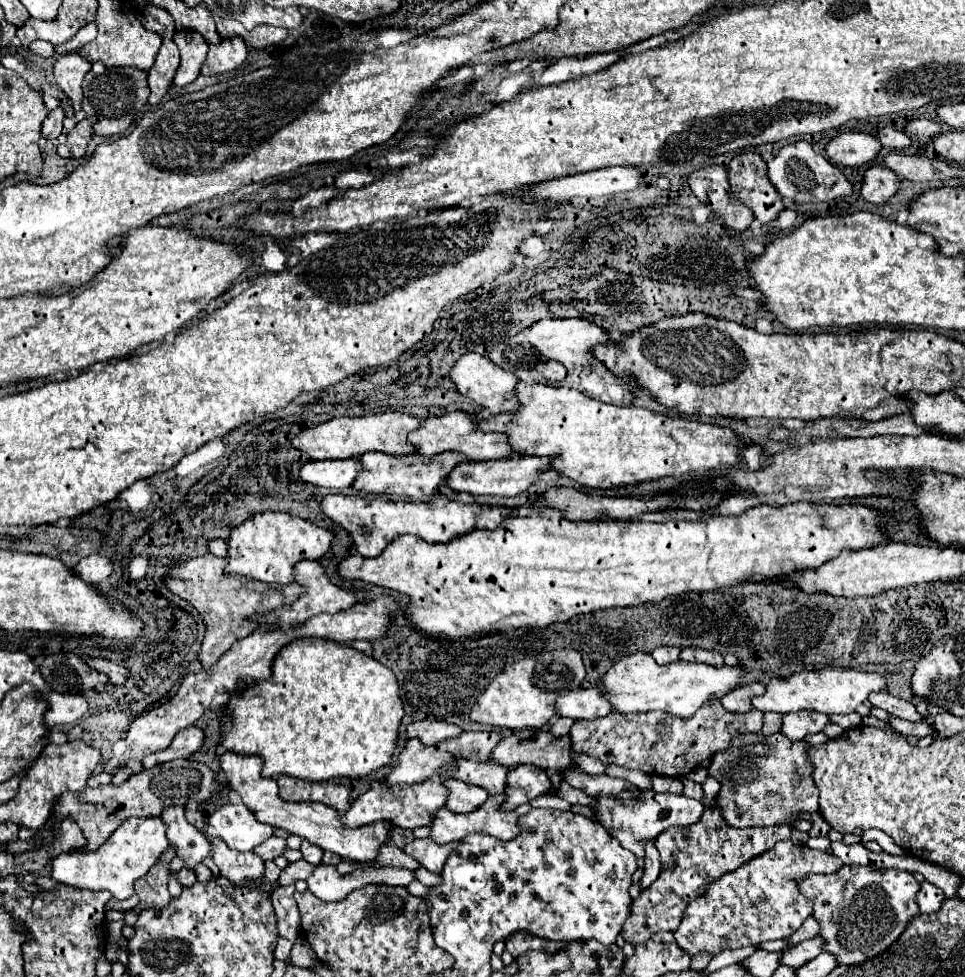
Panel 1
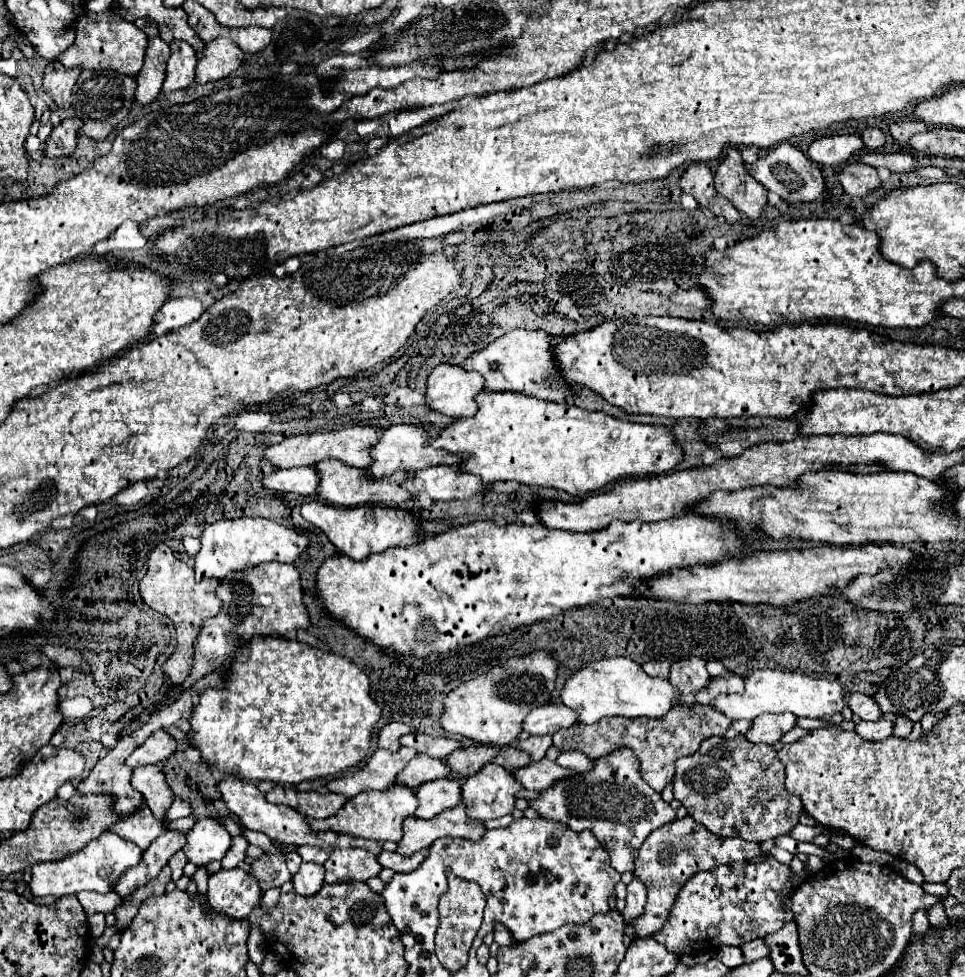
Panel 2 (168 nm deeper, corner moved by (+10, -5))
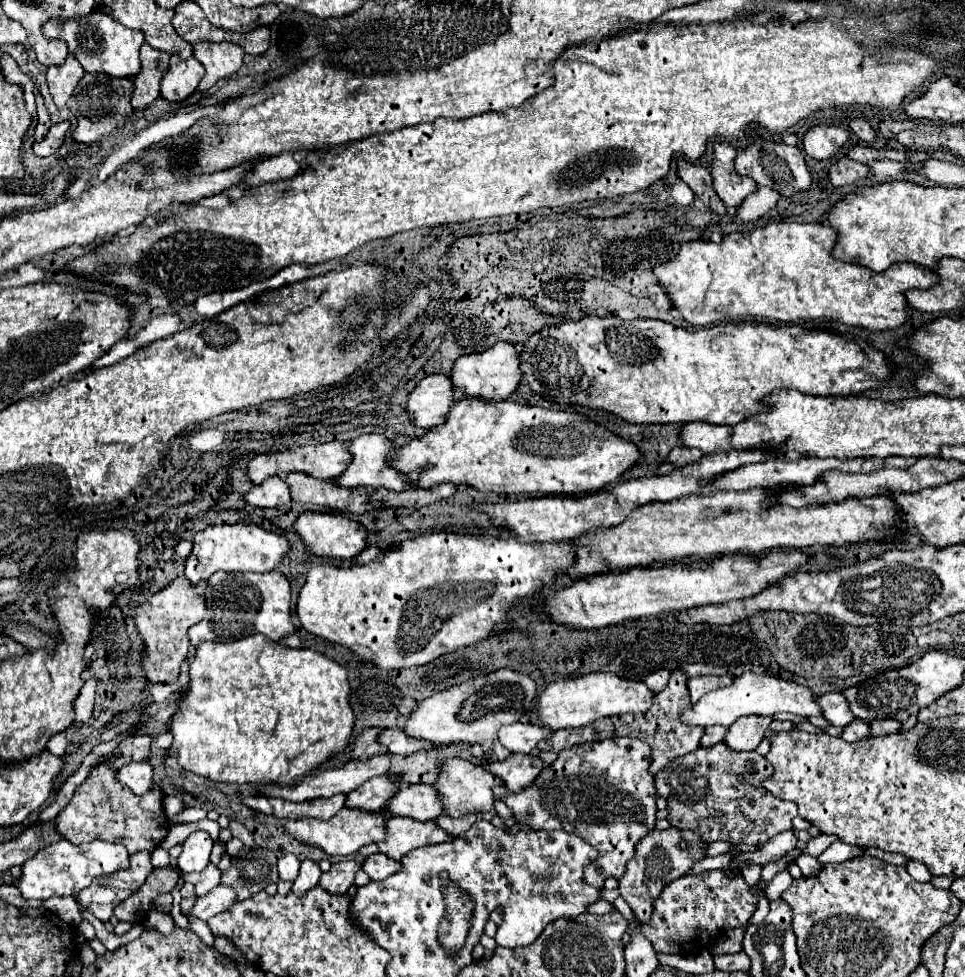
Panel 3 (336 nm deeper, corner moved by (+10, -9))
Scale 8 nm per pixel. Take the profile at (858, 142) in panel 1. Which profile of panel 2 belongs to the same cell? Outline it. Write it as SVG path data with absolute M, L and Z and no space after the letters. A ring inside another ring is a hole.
M837 134L837 136L823 136L811 142L809 158L817 164L833 166L845 164L849 158L863 148L863 140L857 134Z

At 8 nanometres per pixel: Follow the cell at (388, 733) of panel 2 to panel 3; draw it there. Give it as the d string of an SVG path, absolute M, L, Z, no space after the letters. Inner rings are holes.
M381 728L363 730L355 740L353 758L371 758L377 754L387 754L387 748L379 742L379 734L381 734Z

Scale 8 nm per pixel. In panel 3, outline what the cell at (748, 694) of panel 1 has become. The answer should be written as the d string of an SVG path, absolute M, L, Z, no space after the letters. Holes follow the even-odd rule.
M697 676L689 680L689 692L691 692L691 702L695 704L701 696L705 696L711 690L729 686L733 682L731 676Z

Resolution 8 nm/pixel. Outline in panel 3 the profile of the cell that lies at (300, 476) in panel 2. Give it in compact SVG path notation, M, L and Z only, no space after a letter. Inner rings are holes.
M271 476L259 486L253 486L247 494L245 500L253 506L259 508L273 508L273 506L283 506L291 502L291 492L287 482L281 476Z

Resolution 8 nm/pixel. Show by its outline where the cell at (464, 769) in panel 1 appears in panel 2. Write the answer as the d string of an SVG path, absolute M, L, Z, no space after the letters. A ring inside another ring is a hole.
M417 754L413 760L409 760L409 764L403 768L401 776L397 776L395 782L405 784L407 788L415 790L429 780L447 778L447 776L449 776L449 768L441 760L435 760L425 754Z

